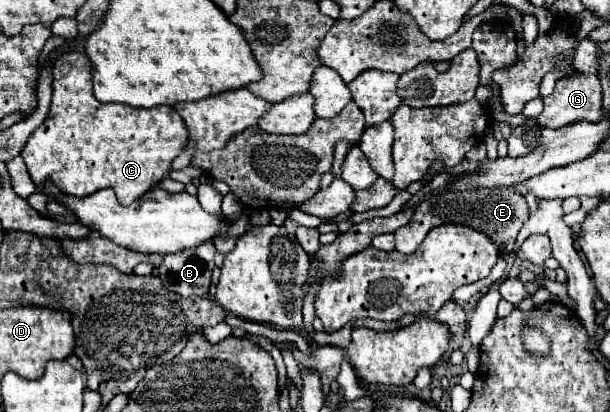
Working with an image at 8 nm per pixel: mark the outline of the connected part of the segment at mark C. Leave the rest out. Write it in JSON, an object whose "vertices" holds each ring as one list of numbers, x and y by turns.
{"vertices":[[69,52,59,56,53,64,53,100,51,110,41,124,25,142,21,158,31,174,31,180,39,190,51,180,63,194,83,198,101,188,113,188,117,200,129,206,141,198,149,188,161,182,171,172,171,162,181,154,187,142,187,128,181,116,171,106,153,108,133,108,123,104,103,104,97,102,91,90,91,64,83,52]]}

